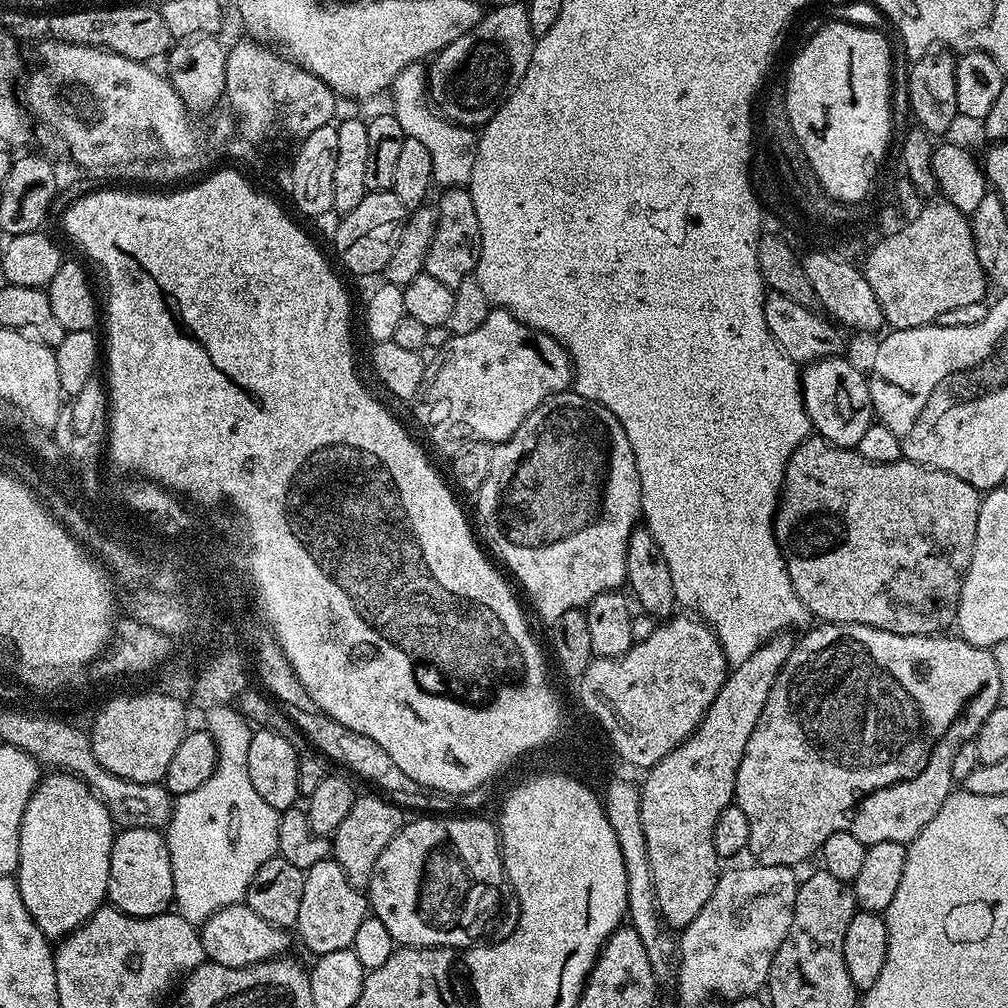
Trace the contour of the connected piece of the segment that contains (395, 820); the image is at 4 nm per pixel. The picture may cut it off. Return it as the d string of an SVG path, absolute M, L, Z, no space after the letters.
M357 795L354 806L350 806L350 814L346 814L346 819L342 821L342 826L332 833L331 859L342 866L346 878L350 878L350 886L361 890L367 889L370 878L374 874L374 866L378 862L378 854L390 846L390 838L398 834L398 830L404 827L406 816L403 816L394 805L383 795L364 796Z

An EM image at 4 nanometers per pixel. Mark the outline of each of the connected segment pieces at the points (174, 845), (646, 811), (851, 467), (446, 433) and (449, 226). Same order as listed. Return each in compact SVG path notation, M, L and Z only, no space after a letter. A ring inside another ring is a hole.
M232 706L213 708L207 716L206 731L211 734L218 750L216 769L206 782L202 782L202 786L198 786L198 790L175 797L166 829L170 866L174 870L174 908L182 918L186 918L186 922L197 926L203 925L218 910L239 904L247 897L250 882L254 874L258 874L258 866L278 853L280 821L280 813L274 810L274 806L266 806L266 802L262 802L261 796L254 791L250 770L246 770L246 754L250 750L253 725Z
M791 631L779 632L771 636L762 647L754 650L746 662L735 665L729 671L722 690L718 690L718 698L710 702L710 710L702 718L702 722L662 762L647 769L648 776L640 788L640 805L642 806L642 830L646 834L646 850L650 850L650 874L654 874L654 894L658 898L660 919L672 930L683 930L694 918L698 918L698 910L706 906L710 894L714 894L714 886L722 871L722 861L714 850L714 830L722 810L733 803L736 794L736 775L742 762L742 754L746 750L746 742L758 726L758 718L762 714L762 706L766 706L766 698L770 698L770 690L792 653L794 636Z
M812 434L807 440L795 448L790 454L788 465L786 466L786 474L784 475L784 484L780 488L780 502L776 505L776 541L780 547L781 554L784 555L786 562L786 570L790 574L790 582L794 586L794 594L798 594L798 598L804 604L805 609L809 613L812 612L817 617L817 621L825 624L861 624L862 626L870 626L878 630L886 630L890 634L902 634L903 636L935 636L944 634L949 631L956 623L956 615L958 614L958 602L962 594L962 586L964 579L968 573L968 567L972 561L974 554L974 538L978 534L978 510L980 509L980 501L982 499L981 489L970 486L970 482L962 482L962 478L958 478L954 474L950 474L946 470L938 470L937 468L925 468L918 464L913 464L911 460L901 458L898 462L870 462L866 458L862 458L862 454L858 454L855 448L838 448L834 444L828 443L821 436Z
M493 307L489 316L486 318L482 326L478 330L473 330L470 334L449 335L446 346L439 349L435 353L436 356L430 360L436 369L431 369L430 379L425 383L424 387L420 389L418 403L415 405L416 416L420 419L420 424L424 427L424 432L437 444L440 448L451 449L453 447L452 440L460 440L456 442L471 442L473 440L481 440L484 444L495 446L501 444L506 438L510 438L514 434L514 430L518 430L518 426L522 426L522 422L526 422L526 418L532 411L539 406L543 400L549 400L554 394L559 392L569 391L570 385L574 380L574 373L572 371L572 359L568 356L568 349L561 346L554 338L550 338L546 333L540 332L537 328L532 328L529 324L524 324L514 314L510 314L505 308Z
M448 186L440 196L440 201L434 204L436 210L436 229L434 238L430 242L430 250L426 250L426 262L424 272L430 278L442 282L452 289L457 288L462 278L473 275L478 266L478 258L482 250L482 229L478 227L478 213L474 211L474 198L468 193L467 187Z

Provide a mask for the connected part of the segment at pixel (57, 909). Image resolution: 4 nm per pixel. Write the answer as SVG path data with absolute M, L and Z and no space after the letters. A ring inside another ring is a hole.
M52 770L49 773L33 790L30 802L26 802L18 842L20 864L14 876L22 894L22 902L26 902L26 910L30 910L30 918L34 918L38 930L42 930L49 941L59 942L76 928L81 928L105 903L110 878L114 821L87 782L63 770Z

